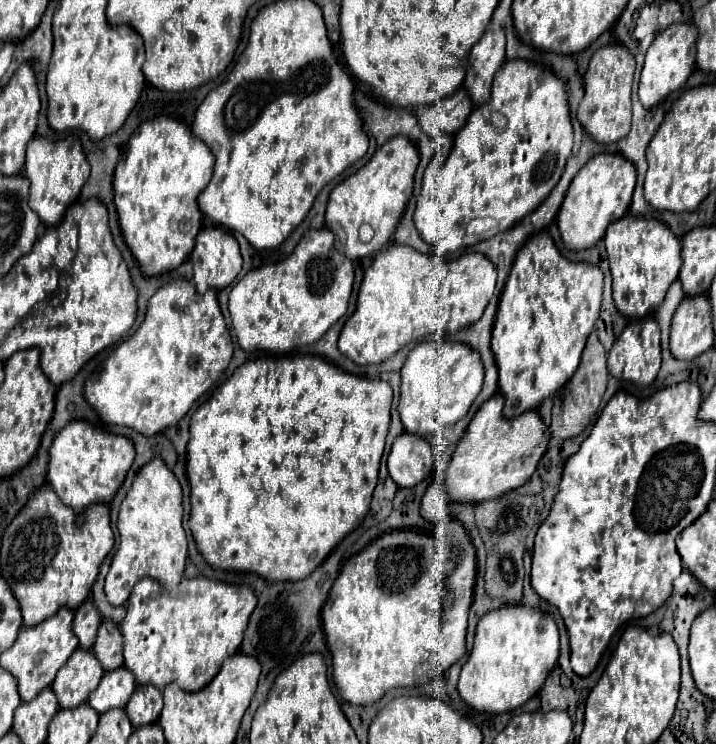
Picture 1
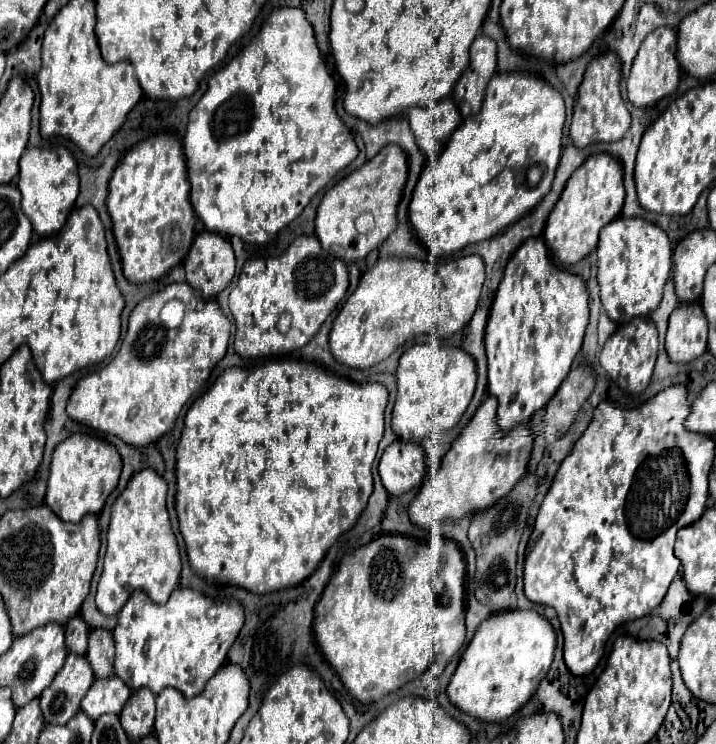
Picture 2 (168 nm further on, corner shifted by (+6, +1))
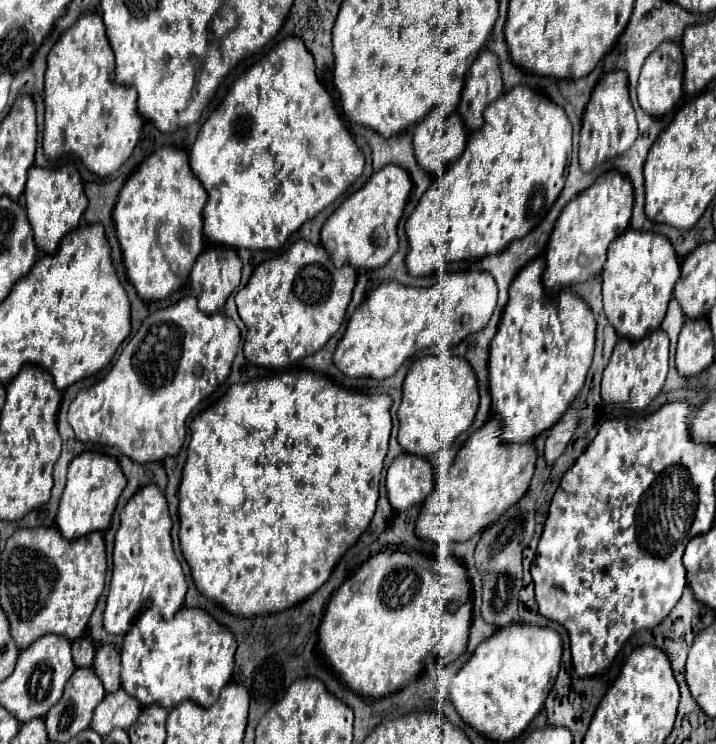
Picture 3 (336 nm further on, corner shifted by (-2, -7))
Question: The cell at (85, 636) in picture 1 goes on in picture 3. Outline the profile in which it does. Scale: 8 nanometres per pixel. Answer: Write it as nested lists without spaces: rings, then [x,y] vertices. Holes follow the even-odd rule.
[[[81,636],[77,640],[73,640],[71,644],[71,652],[73,652],[73,660],[79,668],[91,668],[93,666],[93,656],[95,656],[95,646],[87,636]]]

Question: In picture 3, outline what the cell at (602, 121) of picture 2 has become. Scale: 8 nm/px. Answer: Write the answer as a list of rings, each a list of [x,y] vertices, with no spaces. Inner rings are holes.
[[[613,70],[597,82],[583,114],[581,142],[579,142],[581,170],[591,172],[595,166],[603,164],[605,160],[625,154],[633,146],[635,138],[637,138],[637,120],[635,120],[635,110],[629,100],[627,74],[623,70]]]

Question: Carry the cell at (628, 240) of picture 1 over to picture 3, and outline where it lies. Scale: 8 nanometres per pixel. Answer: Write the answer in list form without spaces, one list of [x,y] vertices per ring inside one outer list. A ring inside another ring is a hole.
[[[629,228],[609,246],[601,276],[607,320],[621,338],[641,340],[645,334],[657,330],[665,318],[673,286],[679,278],[679,260],[665,236]]]

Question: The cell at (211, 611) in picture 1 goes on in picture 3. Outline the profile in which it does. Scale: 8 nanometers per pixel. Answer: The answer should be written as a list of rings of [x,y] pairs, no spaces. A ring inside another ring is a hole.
[[[181,608],[171,620],[163,620],[157,610],[145,610],[125,634],[121,648],[123,690],[143,706],[159,704],[173,710],[183,700],[191,700],[209,708],[217,702],[221,688],[231,682],[235,648],[233,634],[201,608]]]

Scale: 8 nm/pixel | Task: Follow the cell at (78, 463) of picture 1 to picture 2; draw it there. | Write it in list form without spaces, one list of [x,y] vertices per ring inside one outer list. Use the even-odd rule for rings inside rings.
[[[71,434],[57,444],[49,468],[45,504],[65,522],[81,522],[85,514],[99,514],[107,496],[115,490],[121,476],[123,460],[117,448],[101,438],[87,434]]]

